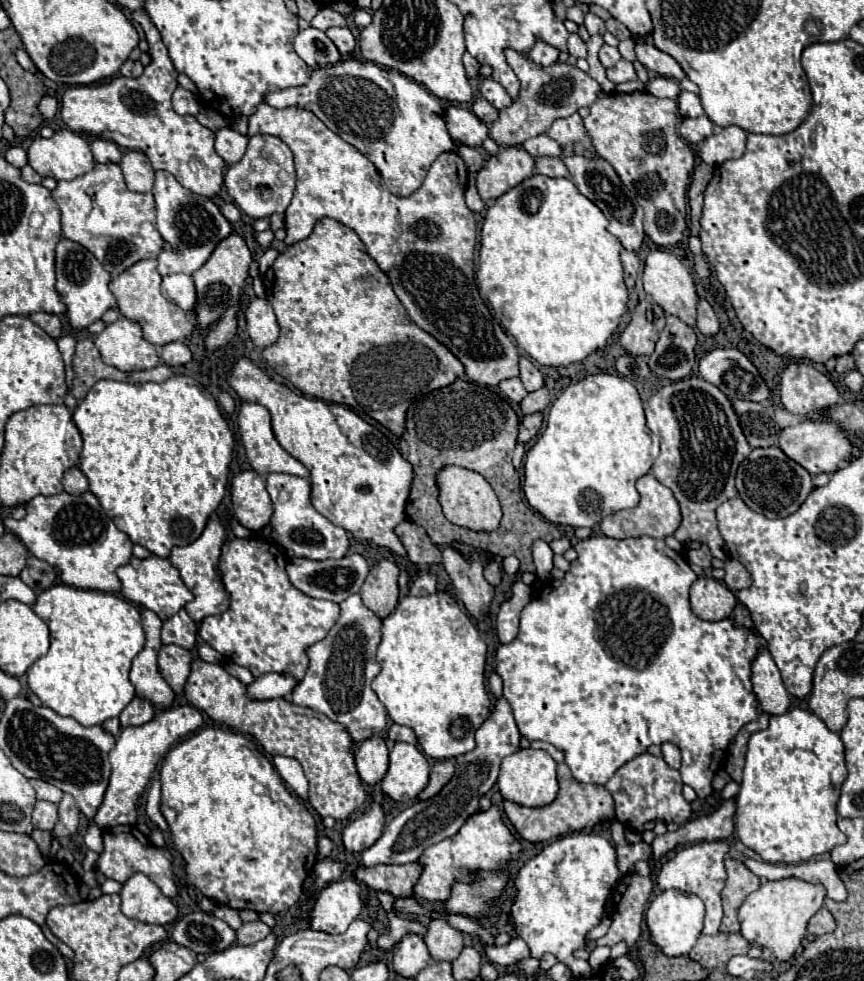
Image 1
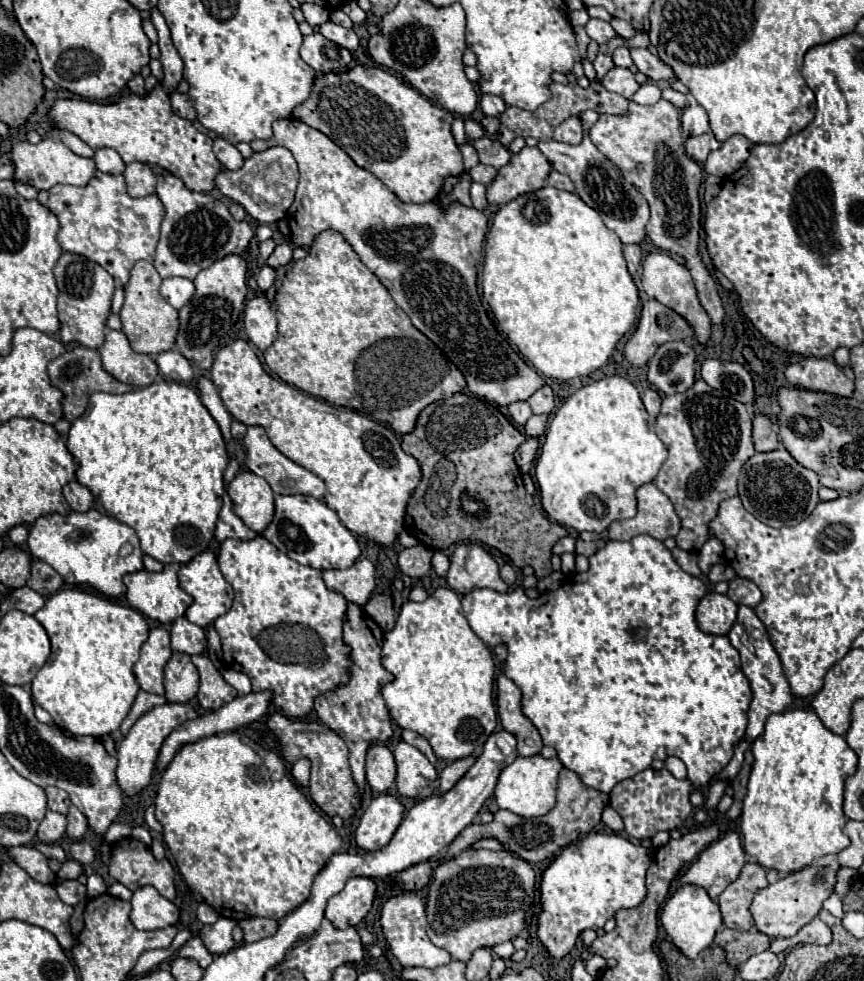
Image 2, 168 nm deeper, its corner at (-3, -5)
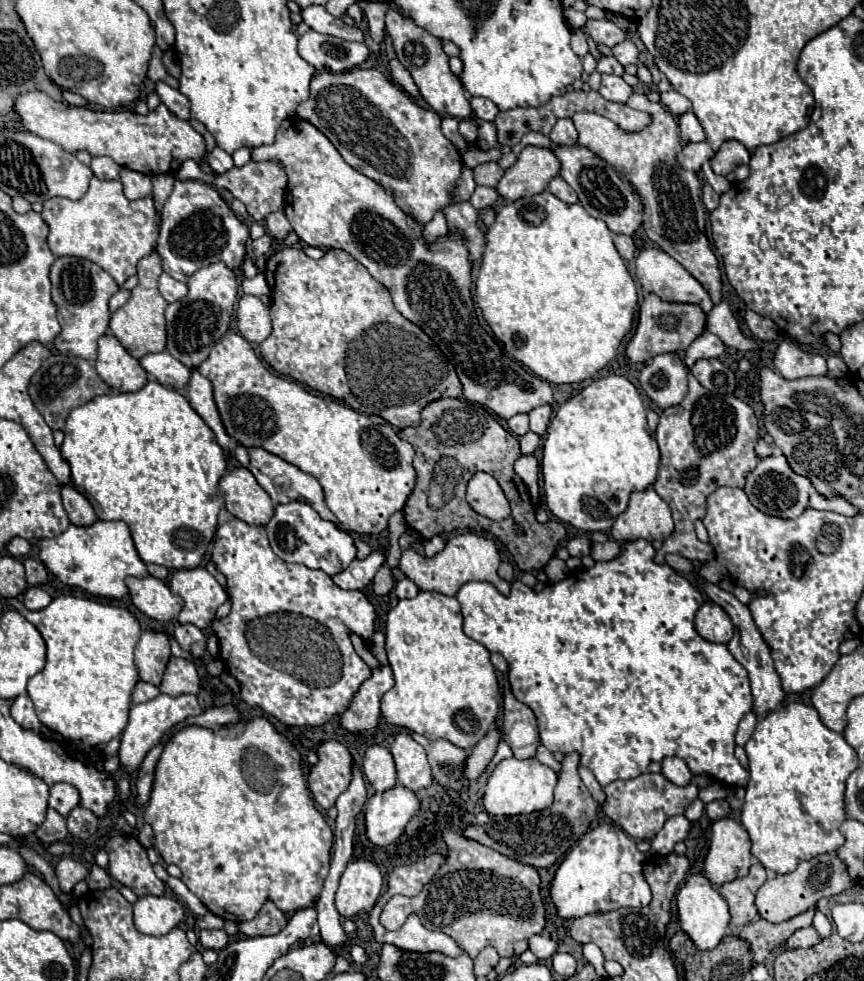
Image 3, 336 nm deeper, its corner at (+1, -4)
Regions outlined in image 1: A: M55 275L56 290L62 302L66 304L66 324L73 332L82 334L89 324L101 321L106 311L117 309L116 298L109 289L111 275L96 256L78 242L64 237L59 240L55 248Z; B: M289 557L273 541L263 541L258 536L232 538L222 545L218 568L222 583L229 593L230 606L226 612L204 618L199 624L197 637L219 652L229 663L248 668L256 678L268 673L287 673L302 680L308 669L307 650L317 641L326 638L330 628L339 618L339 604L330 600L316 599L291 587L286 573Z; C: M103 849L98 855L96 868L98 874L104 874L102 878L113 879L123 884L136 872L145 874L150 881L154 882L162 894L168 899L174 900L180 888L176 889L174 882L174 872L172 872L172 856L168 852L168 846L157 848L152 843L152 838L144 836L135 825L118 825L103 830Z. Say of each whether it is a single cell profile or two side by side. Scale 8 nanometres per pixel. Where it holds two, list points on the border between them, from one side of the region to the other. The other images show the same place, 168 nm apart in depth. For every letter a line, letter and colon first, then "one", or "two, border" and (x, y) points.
A: one
B: one
C: one

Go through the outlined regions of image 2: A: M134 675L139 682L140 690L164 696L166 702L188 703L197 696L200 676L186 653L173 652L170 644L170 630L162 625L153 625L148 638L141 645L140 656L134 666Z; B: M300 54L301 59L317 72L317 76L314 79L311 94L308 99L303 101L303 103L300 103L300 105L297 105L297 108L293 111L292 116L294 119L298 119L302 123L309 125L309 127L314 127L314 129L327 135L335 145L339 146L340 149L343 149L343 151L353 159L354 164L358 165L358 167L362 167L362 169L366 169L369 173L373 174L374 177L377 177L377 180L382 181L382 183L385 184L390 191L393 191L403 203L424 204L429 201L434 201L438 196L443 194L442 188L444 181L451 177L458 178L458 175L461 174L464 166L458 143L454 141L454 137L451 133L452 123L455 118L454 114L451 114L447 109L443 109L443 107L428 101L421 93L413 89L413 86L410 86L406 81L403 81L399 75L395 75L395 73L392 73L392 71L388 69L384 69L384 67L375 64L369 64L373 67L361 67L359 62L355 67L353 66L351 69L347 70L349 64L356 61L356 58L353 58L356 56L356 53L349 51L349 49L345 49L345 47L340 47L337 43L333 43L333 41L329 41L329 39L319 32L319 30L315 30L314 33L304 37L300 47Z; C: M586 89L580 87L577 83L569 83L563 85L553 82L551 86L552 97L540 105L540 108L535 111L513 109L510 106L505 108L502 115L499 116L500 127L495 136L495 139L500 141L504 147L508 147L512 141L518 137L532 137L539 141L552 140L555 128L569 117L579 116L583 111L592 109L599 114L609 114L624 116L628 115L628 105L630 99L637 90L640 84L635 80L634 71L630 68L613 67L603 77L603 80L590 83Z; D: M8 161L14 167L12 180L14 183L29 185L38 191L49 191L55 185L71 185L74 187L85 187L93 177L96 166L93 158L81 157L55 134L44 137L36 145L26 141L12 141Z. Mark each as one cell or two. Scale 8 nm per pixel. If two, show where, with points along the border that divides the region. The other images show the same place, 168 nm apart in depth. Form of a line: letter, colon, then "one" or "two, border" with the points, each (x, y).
A: two, border (173, 652), (163, 670), (164, 695)
B: two, border (346, 70), (331, 71), (317, 74)
C: two, border (600, 81), (608, 90), (617, 92), (629, 100)
D: one

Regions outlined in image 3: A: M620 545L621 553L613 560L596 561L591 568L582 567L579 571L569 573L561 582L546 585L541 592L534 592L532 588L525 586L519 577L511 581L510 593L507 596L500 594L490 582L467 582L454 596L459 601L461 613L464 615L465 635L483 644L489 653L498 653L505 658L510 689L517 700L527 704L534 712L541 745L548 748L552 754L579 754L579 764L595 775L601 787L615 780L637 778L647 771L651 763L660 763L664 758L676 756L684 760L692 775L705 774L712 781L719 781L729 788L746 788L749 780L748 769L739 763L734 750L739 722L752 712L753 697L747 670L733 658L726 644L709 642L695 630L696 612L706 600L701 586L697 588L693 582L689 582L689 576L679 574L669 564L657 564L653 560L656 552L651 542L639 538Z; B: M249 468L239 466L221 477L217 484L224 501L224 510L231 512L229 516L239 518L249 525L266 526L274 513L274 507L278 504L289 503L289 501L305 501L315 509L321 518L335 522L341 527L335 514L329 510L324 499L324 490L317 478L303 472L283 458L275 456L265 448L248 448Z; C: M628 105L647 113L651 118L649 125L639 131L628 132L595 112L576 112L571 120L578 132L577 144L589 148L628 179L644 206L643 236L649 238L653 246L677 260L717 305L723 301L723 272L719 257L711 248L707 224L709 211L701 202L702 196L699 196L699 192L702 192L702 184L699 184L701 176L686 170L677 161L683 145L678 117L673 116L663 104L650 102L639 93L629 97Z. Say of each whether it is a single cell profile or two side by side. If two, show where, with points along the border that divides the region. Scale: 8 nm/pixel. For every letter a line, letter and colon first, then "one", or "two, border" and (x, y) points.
A: one
B: two, border (248, 468), (254, 479), (275, 505)
C: one

